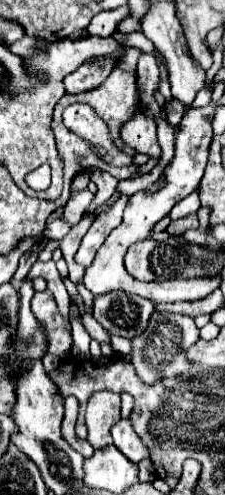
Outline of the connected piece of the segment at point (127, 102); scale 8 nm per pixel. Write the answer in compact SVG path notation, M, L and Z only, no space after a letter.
M126 46L121 60L115 64L115 68L111 70L109 78L99 86L87 92L78 94L65 94L55 106L55 114L53 114L53 122L63 122L62 114L64 109L71 103L85 102L88 103L95 112L109 122L109 136L111 140L115 140L115 146L129 156L135 155L135 150L125 146L119 140L119 128L123 122L127 122L135 112L137 112L137 100L135 100L135 74L137 74L137 63L139 59L139 49Z

